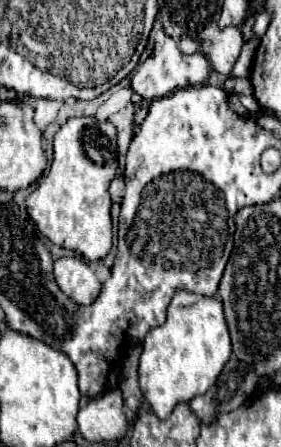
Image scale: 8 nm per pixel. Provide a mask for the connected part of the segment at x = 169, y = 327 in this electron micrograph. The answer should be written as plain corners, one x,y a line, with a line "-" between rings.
178,290
168,304
164,326
152,328
142,346
144,350
138,366
140,390
152,412
164,420
176,404
190,402
194,396
204,394
230,360
232,344
224,320
222,300
216,296
208,298

